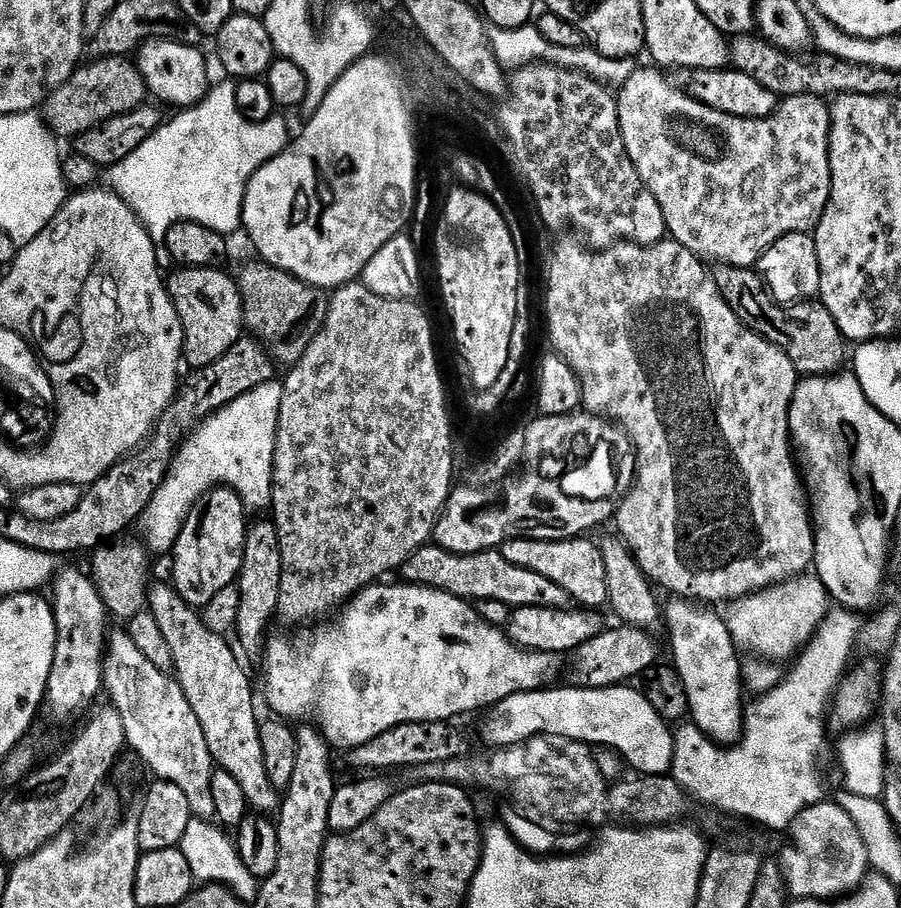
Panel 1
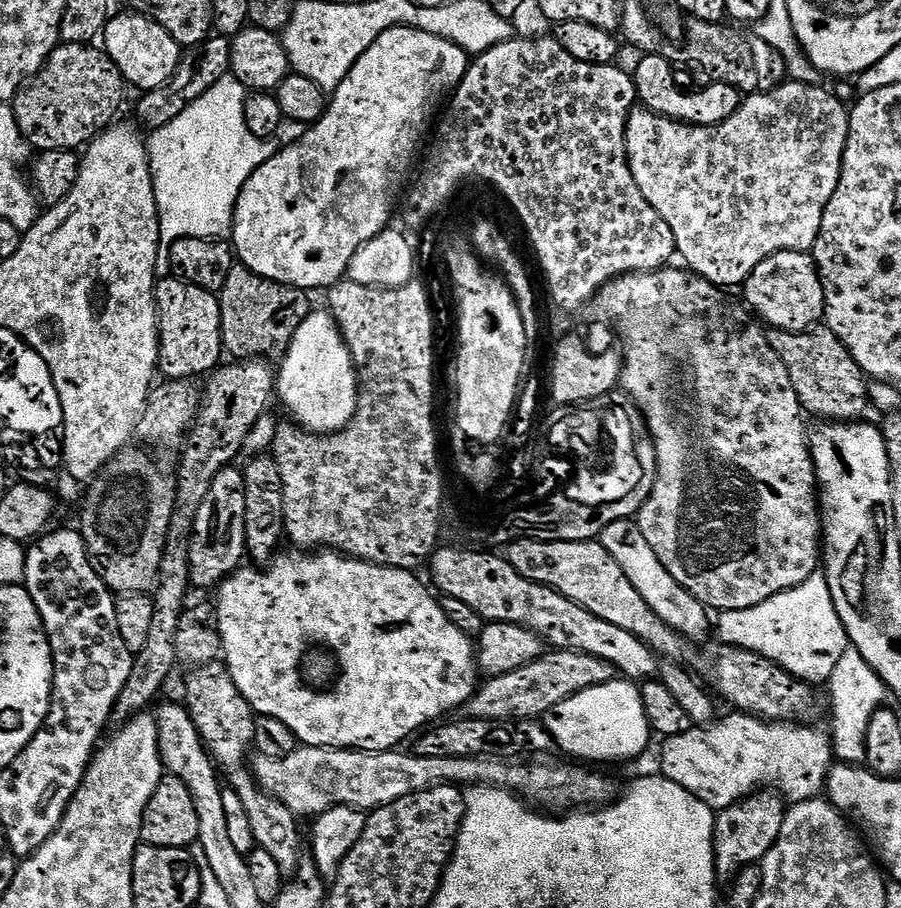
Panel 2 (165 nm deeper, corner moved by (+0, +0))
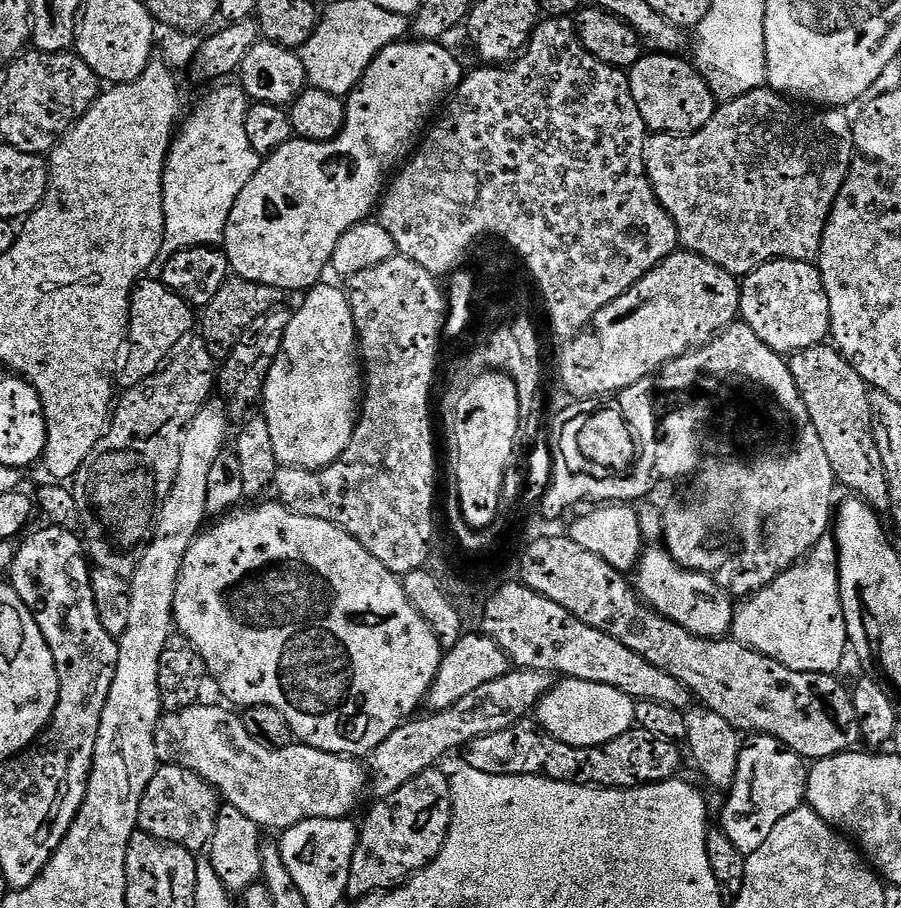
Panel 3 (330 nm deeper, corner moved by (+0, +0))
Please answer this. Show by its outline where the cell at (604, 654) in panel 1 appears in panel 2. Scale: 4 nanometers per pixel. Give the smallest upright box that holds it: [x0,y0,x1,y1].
[466,650,614,722]

